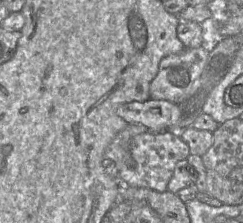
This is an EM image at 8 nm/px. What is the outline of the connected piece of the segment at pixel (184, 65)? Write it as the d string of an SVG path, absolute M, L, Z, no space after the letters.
M201 46L197 48L185 48L178 54L162 58L159 63L158 73L150 84L150 98L180 104L195 94L200 87L200 79L206 65L208 53Z

